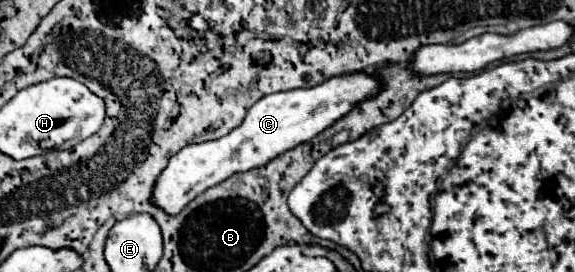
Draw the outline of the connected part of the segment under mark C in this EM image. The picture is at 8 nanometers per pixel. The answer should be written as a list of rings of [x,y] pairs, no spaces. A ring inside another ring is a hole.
[[[341,75],[333,77],[311,89],[293,89],[285,93],[271,93],[259,99],[239,127],[221,139],[193,143],[175,153],[167,167],[159,173],[155,187],[151,189],[149,203],[163,209],[167,215],[179,215],[197,195],[209,187],[229,179],[235,173],[245,173],[255,167],[267,165],[281,153],[313,139],[323,129],[341,119],[353,105],[373,97],[379,91],[379,83],[369,75]]]

